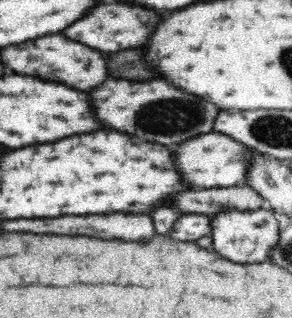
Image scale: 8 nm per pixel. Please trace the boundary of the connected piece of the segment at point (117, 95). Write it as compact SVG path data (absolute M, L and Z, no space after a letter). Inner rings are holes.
M107 79L103 87L97 87L93 93L93 101L99 117L113 129L125 131L145 141L165 143L165 145L183 145L185 141L193 141L203 135L215 133L217 115L223 111L215 103L187 93L175 87L167 79L151 79L151 81L125 81L125 79Z

